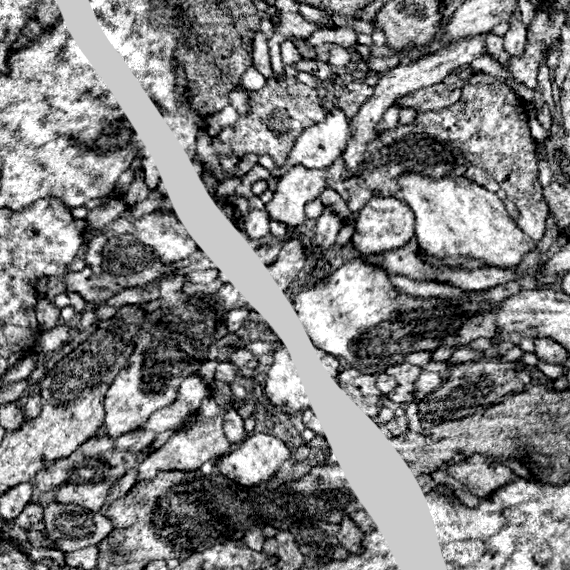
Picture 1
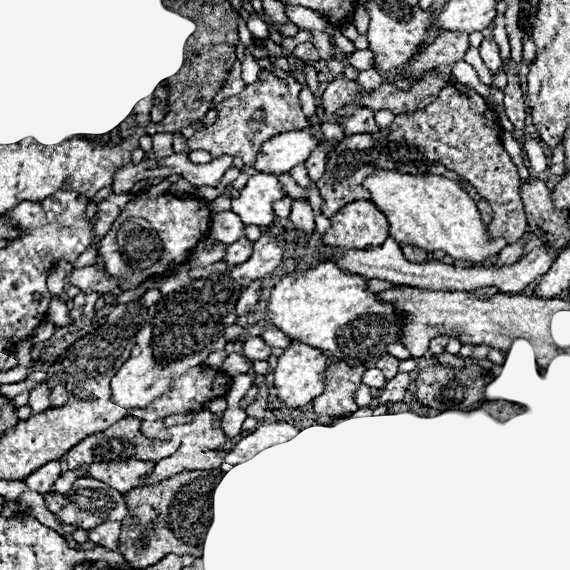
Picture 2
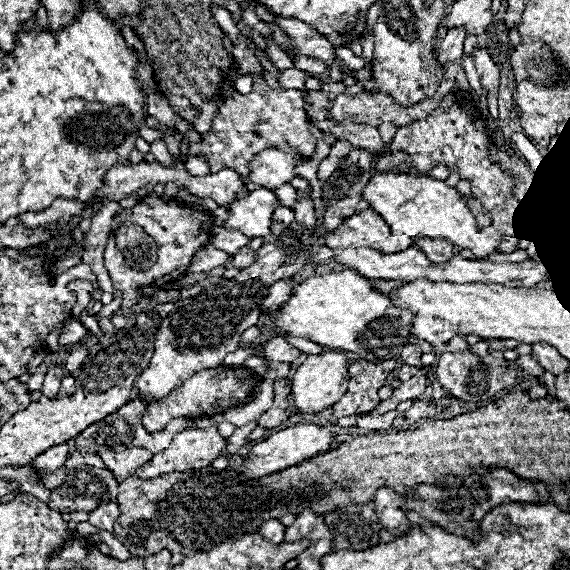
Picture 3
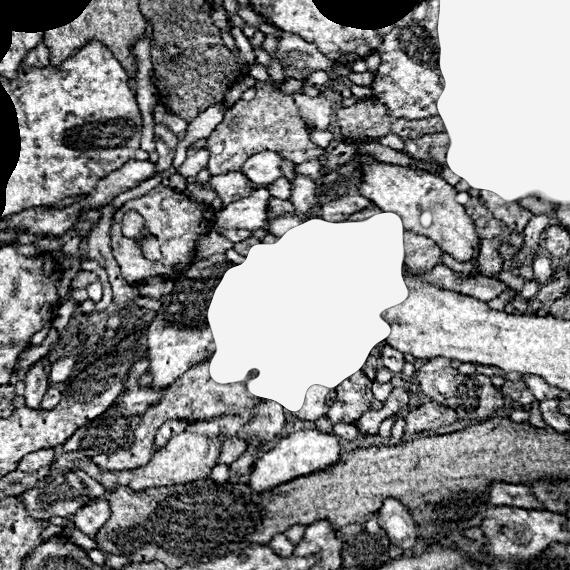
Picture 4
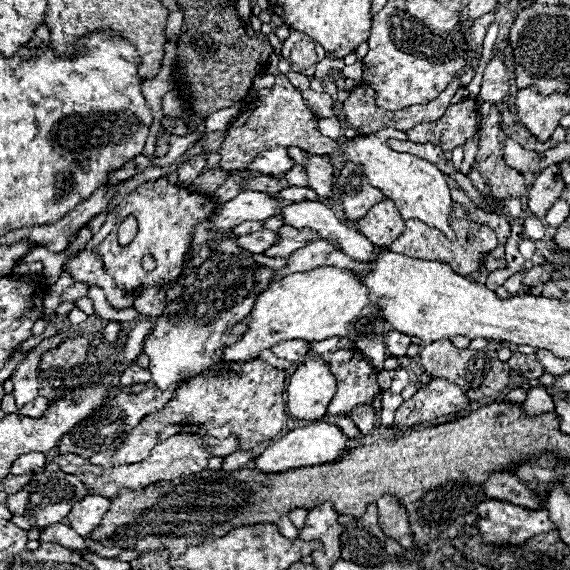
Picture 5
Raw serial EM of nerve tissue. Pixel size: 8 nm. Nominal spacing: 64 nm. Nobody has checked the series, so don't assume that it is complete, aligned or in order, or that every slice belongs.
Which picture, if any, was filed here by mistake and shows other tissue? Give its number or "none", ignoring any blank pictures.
none

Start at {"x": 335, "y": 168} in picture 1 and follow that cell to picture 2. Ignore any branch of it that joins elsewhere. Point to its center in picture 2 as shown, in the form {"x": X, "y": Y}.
{"x": 316, "y": 164}

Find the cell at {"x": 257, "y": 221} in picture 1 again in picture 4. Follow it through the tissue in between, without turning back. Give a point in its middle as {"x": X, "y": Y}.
{"x": 237, "y": 236}

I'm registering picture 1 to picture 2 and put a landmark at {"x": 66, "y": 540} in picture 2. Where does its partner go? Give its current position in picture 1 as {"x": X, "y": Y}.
{"x": 38, "y": 564}

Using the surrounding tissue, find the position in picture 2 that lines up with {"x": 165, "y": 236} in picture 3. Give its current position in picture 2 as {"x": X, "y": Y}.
{"x": 164, "y": 224}

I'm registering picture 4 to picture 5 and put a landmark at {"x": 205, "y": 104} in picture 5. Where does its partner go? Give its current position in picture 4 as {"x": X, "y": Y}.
{"x": 182, "y": 109}

